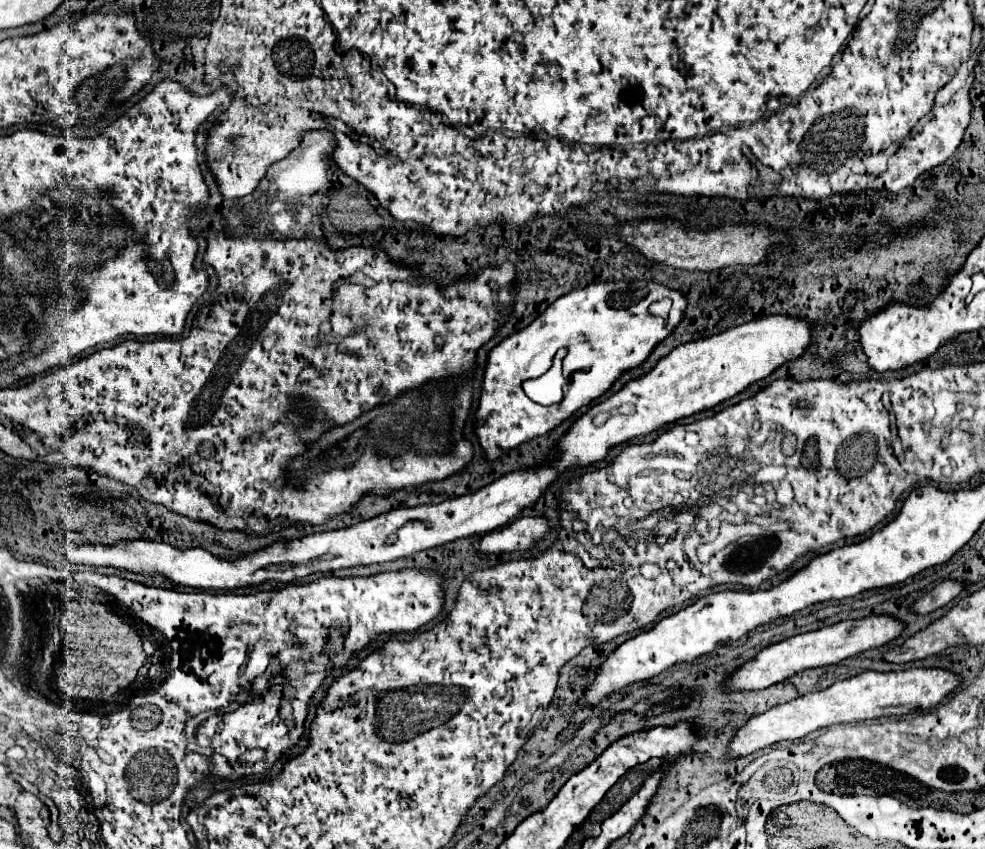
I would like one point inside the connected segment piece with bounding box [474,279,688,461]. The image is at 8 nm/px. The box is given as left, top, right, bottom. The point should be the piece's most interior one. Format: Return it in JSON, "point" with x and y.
{"point":[606,326]}

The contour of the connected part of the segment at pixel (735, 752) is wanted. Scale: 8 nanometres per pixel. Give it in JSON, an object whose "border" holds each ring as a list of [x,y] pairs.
{"border":[[[906,669],[892,673],[866,671],[852,679],[838,681],[824,691],[806,693],[794,701],[780,703],[760,715],[750,717],[742,727],[734,731],[734,737],[728,745],[726,757],[746,757],[754,751],[760,751],[768,745],[780,741],[802,739],[808,733],[816,731],[814,727],[824,727],[824,723],[854,723],[864,719],[876,719],[884,715],[906,715],[916,709],[928,709],[942,703],[942,699],[960,685],[960,677],[944,669]]]}

